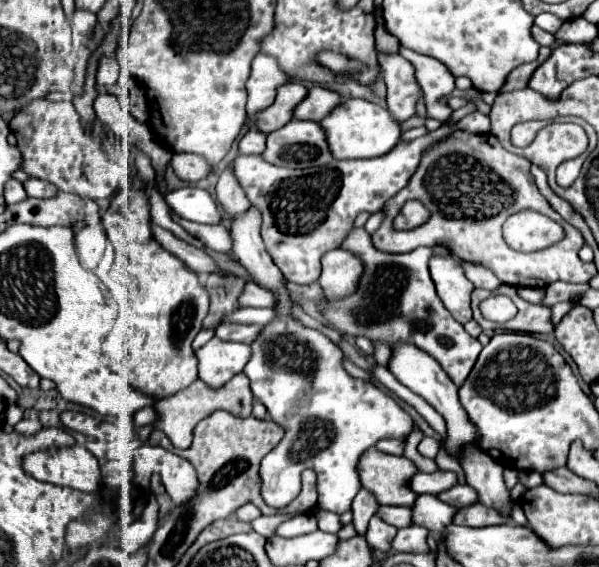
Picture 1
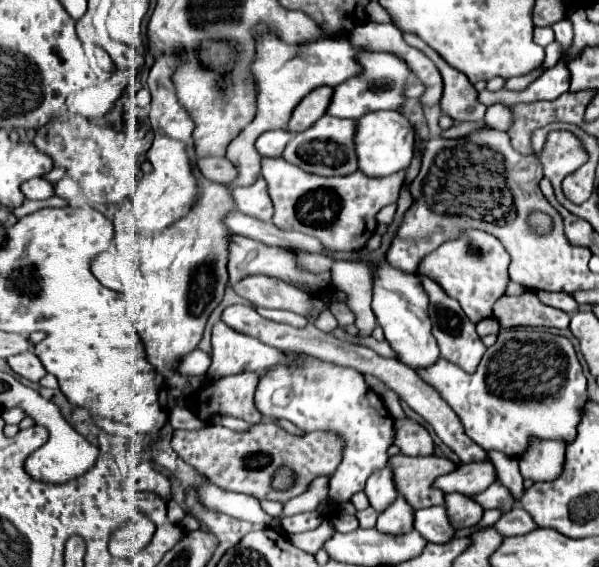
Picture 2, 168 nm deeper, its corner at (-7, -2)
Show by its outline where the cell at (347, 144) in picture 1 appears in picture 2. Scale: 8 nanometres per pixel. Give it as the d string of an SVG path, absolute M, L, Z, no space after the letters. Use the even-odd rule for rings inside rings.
M374 111L358 119L358 133L354 135L358 169L370 177L386 177L410 165L414 153L414 129L398 111Z

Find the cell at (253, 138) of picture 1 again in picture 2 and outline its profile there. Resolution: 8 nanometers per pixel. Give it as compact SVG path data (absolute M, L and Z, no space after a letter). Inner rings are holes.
M280 129L280 131L266 131L266 133L262 133L258 137L256 149L258 149L258 153L262 157L278 157L284 151L284 147L286 147L286 143L290 139L292 139L292 135L286 133L284 129Z

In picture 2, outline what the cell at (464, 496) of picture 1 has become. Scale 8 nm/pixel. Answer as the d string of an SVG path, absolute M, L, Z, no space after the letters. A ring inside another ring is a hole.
M496 481L494 485L490 485L486 491L474 495L474 501L478 501L484 509L494 509L494 507L498 507L498 509L502 509L502 511L508 511L510 507L514 507L512 495L508 493L508 489L506 489L500 481Z

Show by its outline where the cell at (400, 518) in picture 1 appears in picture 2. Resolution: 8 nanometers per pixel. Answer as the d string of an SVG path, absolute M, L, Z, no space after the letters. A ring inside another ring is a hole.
M442 505L416 511L414 529L430 543L446 543L454 535L454 529L450 527L446 509Z

